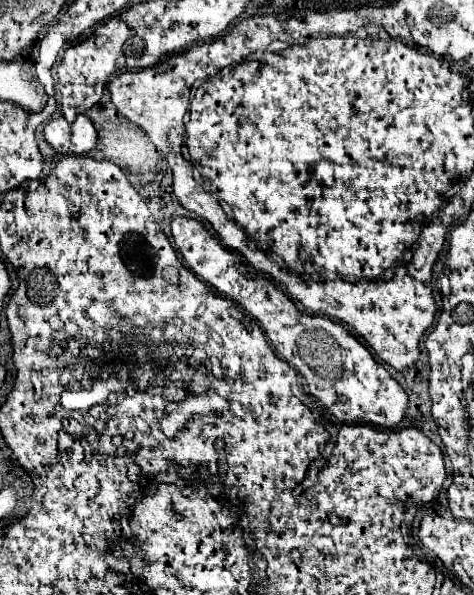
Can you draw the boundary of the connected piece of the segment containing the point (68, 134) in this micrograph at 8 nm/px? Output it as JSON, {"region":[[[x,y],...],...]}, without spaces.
{"region":[[[79,114],[73,124],[65,118],[53,118],[45,124],[45,140],[61,154],[87,154],[95,148],[97,132],[85,114]]]}

